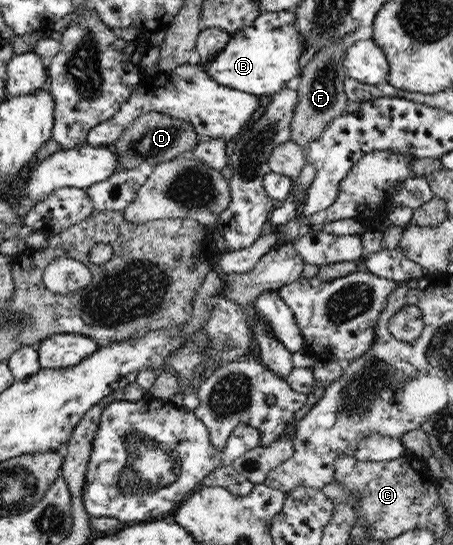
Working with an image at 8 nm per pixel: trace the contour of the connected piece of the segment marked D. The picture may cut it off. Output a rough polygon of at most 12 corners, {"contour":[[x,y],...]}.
{"contour":[[136,117],[108,147],[119,169],[154,166],[199,143],[191,122]]}

